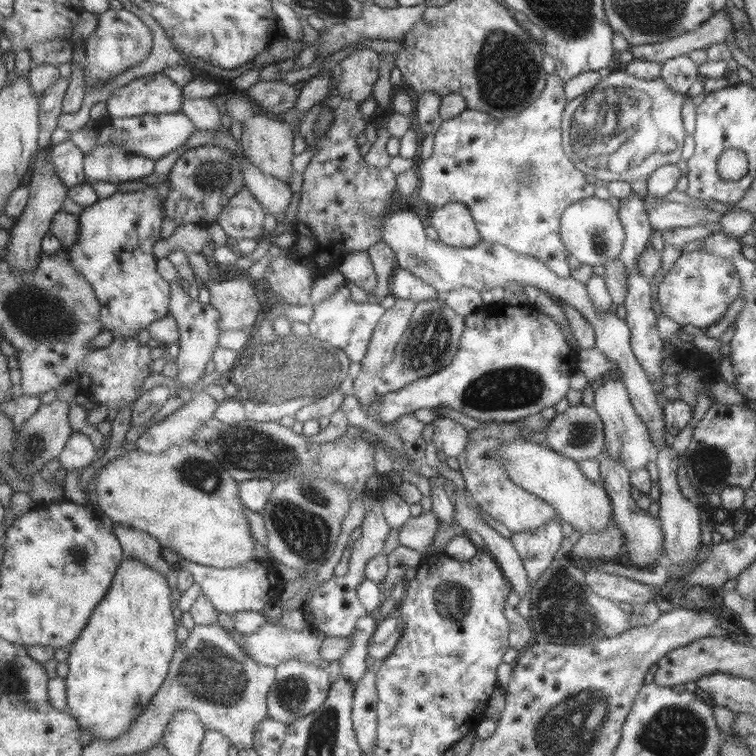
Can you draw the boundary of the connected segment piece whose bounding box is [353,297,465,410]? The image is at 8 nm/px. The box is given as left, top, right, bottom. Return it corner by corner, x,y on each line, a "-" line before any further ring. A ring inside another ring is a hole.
439,297
416,304
411,324
397,345
394,361
388,364
379,376
372,376
361,368
353,382
353,395
359,400
362,410
368,410
376,400
386,394
401,390
415,381
437,373
447,366
458,352
458,342
465,332
465,316
453,313

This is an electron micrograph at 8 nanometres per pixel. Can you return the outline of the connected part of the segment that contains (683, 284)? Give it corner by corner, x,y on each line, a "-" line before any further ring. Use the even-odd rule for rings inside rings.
699,250
681,251
672,267
663,273
663,279
658,285
656,301
662,313
682,327
691,324
707,329
708,326
714,325
741,293
735,267
718,254

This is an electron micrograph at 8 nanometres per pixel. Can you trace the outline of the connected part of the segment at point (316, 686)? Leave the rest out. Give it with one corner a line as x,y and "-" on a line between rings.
289,659
277,667
277,679
267,696
269,718
289,725
321,709
330,694
332,686
329,670
320,668
317,663
307,663
299,659

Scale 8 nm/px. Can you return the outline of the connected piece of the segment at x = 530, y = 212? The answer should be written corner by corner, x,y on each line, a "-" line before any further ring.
553,72
546,75
546,83
539,96
521,112
509,118
493,118
489,114
485,114
479,110
465,109
459,112
457,116
442,120
439,128
434,132
433,136
433,153
425,161
421,161
419,166
421,185
415,193
416,203
421,203
428,208
441,208
449,204
449,202
463,202
470,210
473,216
475,226
478,228
479,238
487,244
503,244
503,246
514,250
516,253
529,255
539,262
543,263
551,272
554,272
561,278
569,277
569,266
567,265
568,250
563,245
559,237
559,222
561,214
567,209
567,206
573,202
587,199
594,196
593,184
585,182
585,174
579,172
579,169
572,162
571,157
562,150
561,147
561,130
559,129
559,121
562,110
568,100
564,95
564,82

